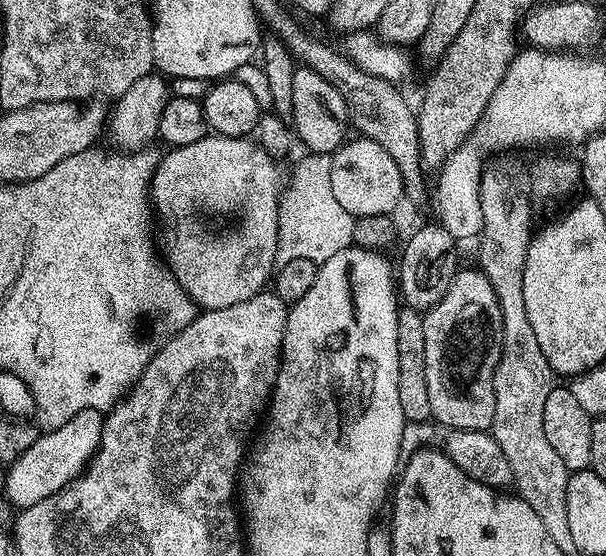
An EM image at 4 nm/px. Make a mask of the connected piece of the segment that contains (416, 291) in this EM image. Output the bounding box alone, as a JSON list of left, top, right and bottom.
[396,222,460,314]

